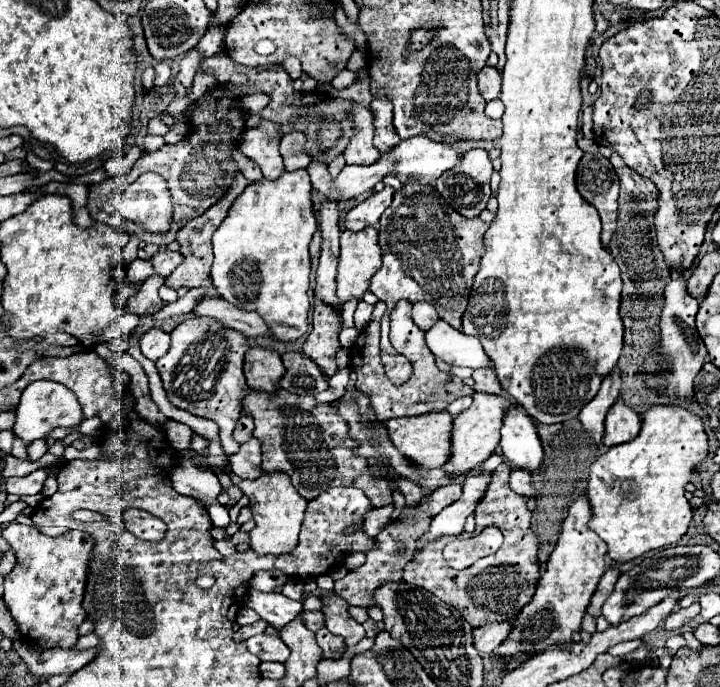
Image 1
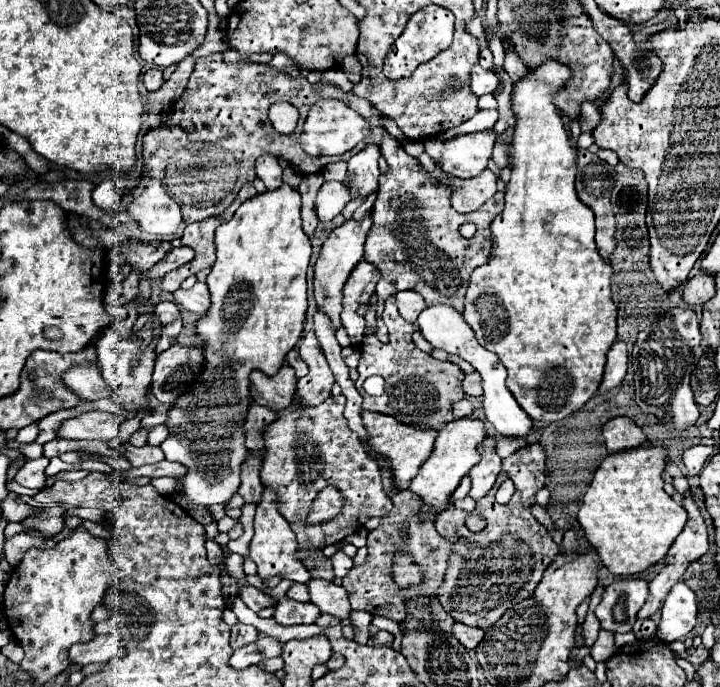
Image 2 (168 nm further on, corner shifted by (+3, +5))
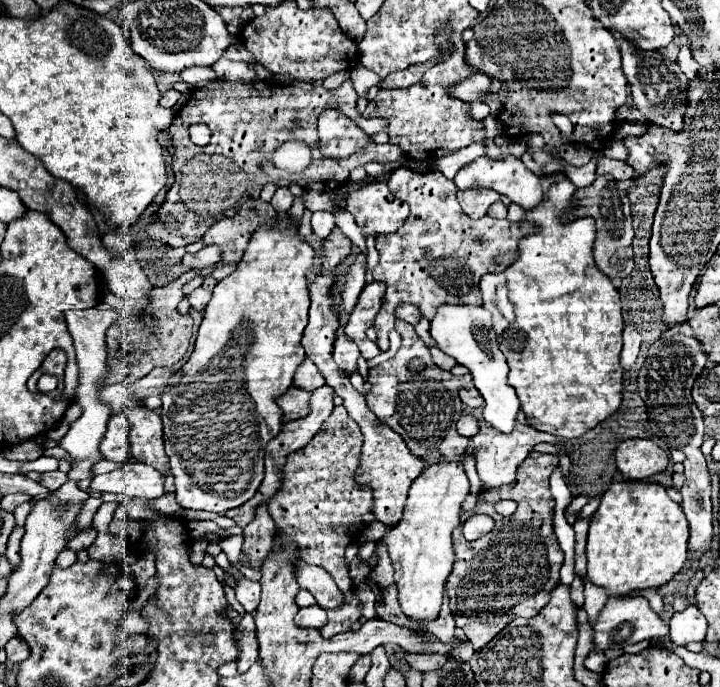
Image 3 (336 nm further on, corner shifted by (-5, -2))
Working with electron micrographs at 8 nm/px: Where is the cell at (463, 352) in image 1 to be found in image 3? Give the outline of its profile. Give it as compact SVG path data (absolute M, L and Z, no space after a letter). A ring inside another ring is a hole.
M441 305L437 309L437 315L431 321L431 337L435 339L437 347L451 355L459 365L467 367L475 387L485 399L483 417L485 421L503 431L509 433L515 427L515 417L519 413L519 399L515 395L515 389L507 385L507 361L501 349L497 347L497 335L493 331L493 319L491 313L477 305Z

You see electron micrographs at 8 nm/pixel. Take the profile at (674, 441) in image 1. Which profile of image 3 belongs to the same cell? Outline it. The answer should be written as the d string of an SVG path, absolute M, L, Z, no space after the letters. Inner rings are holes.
M613 481L601 497L587 536L587 577L593 585L603 587L607 595L627 597L641 589L659 589L669 583L687 561L689 525L683 509L669 499L665 487L647 481Z

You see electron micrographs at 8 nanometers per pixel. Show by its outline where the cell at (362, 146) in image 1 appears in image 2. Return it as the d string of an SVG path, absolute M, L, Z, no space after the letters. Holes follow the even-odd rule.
M367 144L361 152L349 158L347 162L347 178L353 186L353 198L355 196L369 196L373 190L377 190L377 180L379 180L379 148L375 144Z

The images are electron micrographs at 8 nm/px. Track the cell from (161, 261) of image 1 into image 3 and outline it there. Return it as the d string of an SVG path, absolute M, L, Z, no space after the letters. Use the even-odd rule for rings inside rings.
M203 247L197 253L187 253L183 257L183 265L191 267L191 269L205 269L205 267L213 267L221 261L221 249L217 247Z

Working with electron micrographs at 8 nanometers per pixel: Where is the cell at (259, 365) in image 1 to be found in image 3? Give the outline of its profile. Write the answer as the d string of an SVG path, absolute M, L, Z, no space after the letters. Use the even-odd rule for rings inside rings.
M291 387L285 395L281 395L277 399L277 405L283 409L285 421L293 421L309 415L309 397L311 397L309 391L297 387Z

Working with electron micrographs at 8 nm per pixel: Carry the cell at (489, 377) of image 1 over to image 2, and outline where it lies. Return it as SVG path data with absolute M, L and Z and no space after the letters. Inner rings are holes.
M473 372L469 376L465 376L463 380L463 392L471 398L479 398L481 396L481 374Z

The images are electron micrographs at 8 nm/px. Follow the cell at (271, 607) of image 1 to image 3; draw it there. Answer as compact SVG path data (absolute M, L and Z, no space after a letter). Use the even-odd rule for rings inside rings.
M239 577L239 579L235 579L235 595L237 595L237 601L243 605L243 609L247 613L253 613L257 609L257 601L261 597L261 585L259 585L259 581Z

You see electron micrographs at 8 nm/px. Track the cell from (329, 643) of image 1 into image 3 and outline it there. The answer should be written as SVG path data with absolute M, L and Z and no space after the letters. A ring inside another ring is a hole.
M343 405L335 407L309 445L287 457L283 489L267 503L269 515L277 525L275 539L293 543L303 561L323 567L335 579L341 593L345 593L345 605L327 611L327 625L319 629L325 639L349 631L351 625L361 619L357 609L359 599L355 597L349 565L345 561L345 545L349 545L356 535L362 533L363 527L373 521L371 491L367 487L357 487L353 481L353 473L359 467L361 445L363 435L357 423L349 417Z

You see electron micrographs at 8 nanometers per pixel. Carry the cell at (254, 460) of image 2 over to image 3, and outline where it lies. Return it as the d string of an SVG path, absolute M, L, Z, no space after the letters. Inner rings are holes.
M267 505L257 509L257 517L243 529L243 537L243 553L249 557L249 565L261 569L261 561L269 557L269 549L273 549L275 541L275 523L267 513Z

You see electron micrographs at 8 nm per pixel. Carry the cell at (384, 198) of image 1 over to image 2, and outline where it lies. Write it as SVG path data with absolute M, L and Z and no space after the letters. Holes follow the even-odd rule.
M371 212L365 214L363 220L355 220L355 218L349 218L345 220L339 228L335 228L323 248L321 248L321 254L317 258L317 264L315 264L315 300L317 300L317 306L321 310L325 310L325 314L329 314L329 318L333 318L333 324L335 328L341 326L341 320L339 320L339 314L341 314L341 288L345 284L345 280L349 278L351 270L355 268L355 264L363 258L363 244L365 244L365 238L367 238L367 232L371 230Z

